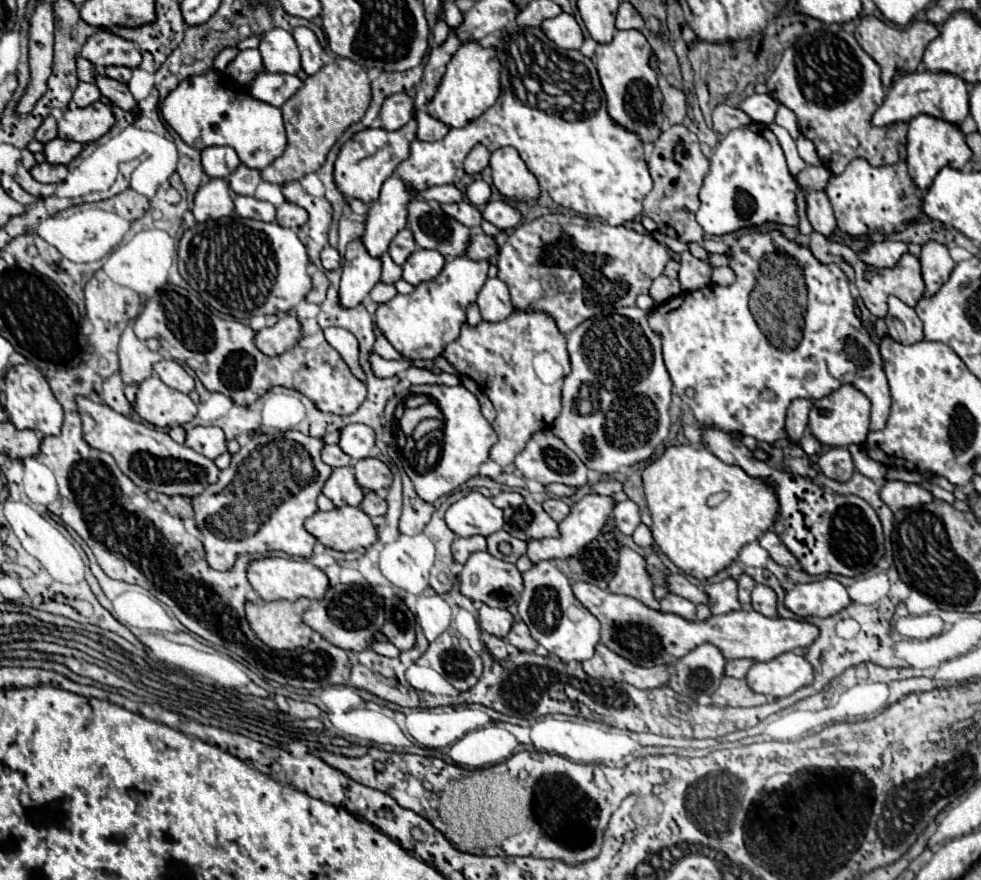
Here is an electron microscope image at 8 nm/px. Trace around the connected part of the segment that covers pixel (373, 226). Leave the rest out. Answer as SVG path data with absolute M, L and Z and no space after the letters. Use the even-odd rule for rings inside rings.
M392 175L382 185L380 197L368 205L362 245L372 257L382 257L394 235L406 227L406 203L410 203L410 191Z

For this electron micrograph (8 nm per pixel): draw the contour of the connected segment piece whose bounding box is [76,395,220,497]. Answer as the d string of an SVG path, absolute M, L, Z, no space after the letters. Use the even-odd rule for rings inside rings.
M82 395L76 397L76 405L82 419L84 441L98 451L110 453L116 459L120 471L128 475L140 489L164 493L170 497L192 497L198 495L204 487L218 481L220 469L214 465L214 461L198 455L186 445L176 443L168 433L162 433L156 427L146 427L144 423L136 423L124 415L118 415L104 403L92 401Z

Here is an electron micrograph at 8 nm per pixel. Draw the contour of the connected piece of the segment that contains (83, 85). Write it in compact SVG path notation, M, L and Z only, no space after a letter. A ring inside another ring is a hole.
M79 81L78 86L74 90L74 103L78 107L88 107L90 103L100 99L100 91L94 83Z

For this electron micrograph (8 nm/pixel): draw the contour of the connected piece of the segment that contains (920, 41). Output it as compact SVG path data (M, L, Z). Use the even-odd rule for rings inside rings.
M868 15L868 17L862 17L860 25L854 31L854 37L860 43L860 47L880 65L882 83L884 83L884 87L888 87L888 85L892 85L898 71L916 73L926 45L938 37L938 27L932 23L926 23L926 21L914 21L908 27L898 29L898 27L890 27L890 25L882 23L880 19Z

